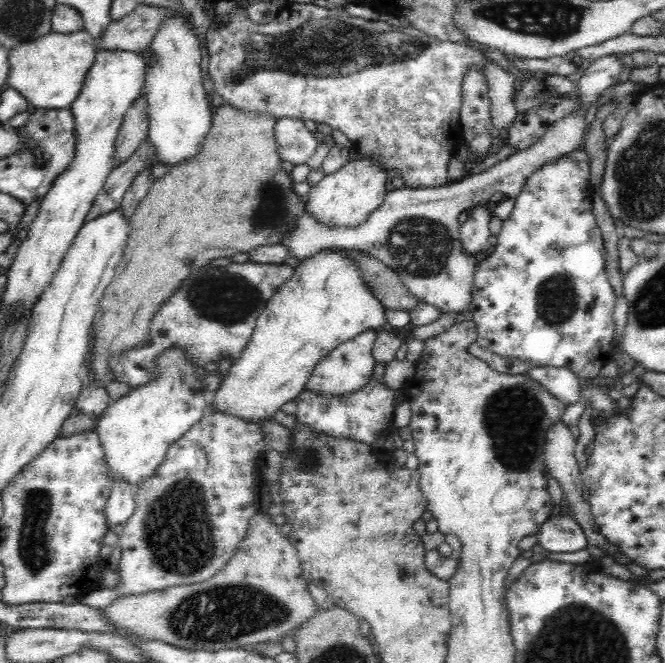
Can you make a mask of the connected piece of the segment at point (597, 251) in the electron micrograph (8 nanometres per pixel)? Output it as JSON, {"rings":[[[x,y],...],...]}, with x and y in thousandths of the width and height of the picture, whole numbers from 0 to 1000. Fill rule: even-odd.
{"rings":[[[863,226],[857,232],[833,244],[818,247],[812,256],[806,256],[797,267],[789,268],[788,284],[773,299],[773,311],[764,332],[755,338],[755,347],[749,356],[749,365],[744,370],[741,382],[737,382],[731,391],[717,397],[714,412],[711,413],[711,433],[708,437],[708,459],[704,462],[704,474],[714,487],[716,510],[714,514],[731,528],[735,528],[746,537],[758,540],[779,540],[785,546],[794,546],[798,555],[833,554],[851,555],[866,569],[875,573],[886,573],[901,569],[902,558],[908,555],[914,544],[922,543],[923,481],[920,471],[926,459],[926,448],[922,442],[919,427],[910,416],[911,379],[908,359],[904,345],[899,342],[890,311],[890,276],[887,276],[889,240],[884,232],[875,226]]]}

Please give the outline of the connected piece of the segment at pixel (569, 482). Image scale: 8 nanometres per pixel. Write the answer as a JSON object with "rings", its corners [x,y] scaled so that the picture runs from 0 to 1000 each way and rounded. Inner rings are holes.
{"rings":[[[833,638],[830,644],[826,644],[824,655],[820,661],[818,679],[823,712],[836,722],[836,727],[842,732],[847,745],[847,760],[853,760],[853,775],[875,795],[875,799],[883,808],[883,824],[902,827],[902,830],[908,833],[908,839],[913,839],[926,851],[944,858],[952,851],[950,843],[938,839],[938,834],[932,833],[932,827],[928,827],[920,817],[910,814],[908,807],[902,804],[902,798],[896,793],[896,786],[892,784],[892,775],[886,766],[880,745],[881,739],[875,727],[872,700],[866,695],[866,689],[863,689],[865,673],[866,661],[857,653],[857,647],[848,643],[848,638]]]}

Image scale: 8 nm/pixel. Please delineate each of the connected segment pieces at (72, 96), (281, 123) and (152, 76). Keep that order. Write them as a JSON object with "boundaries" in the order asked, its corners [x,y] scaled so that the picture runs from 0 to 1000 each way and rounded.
{"boundaries":[[[[126,42],[102,51],[78,47],[78,51],[69,51],[66,57],[54,57],[39,66],[11,74],[11,130],[27,136],[54,164],[105,163],[119,146],[146,77],[144,62]]],[[[445,178],[415,179],[414,216],[423,243],[438,244],[444,250],[459,247],[478,223],[475,211],[457,183]]],[[[262,21],[259,30],[248,27],[224,63],[221,75],[230,78],[218,112],[218,143],[224,173],[221,213],[232,222],[235,244],[253,255],[277,241],[289,241],[301,232],[302,211],[314,202],[319,186],[319,151],[307,133],[301,90],[304,80],[283,36]]]]}

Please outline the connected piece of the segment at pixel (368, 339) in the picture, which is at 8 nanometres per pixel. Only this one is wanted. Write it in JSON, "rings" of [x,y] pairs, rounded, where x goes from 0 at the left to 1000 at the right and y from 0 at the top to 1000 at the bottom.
{"rings":[[[550,498],[538,504],[535,510],[502,525],[496,534],[481,541],[459,588],[465,588],[469,594],[481,593],[481,597],[510,597],[510,594],[523,594],[546,584],[546,579],[561,569],[564,540],[558,528],[564,510],[565,498]]]}

